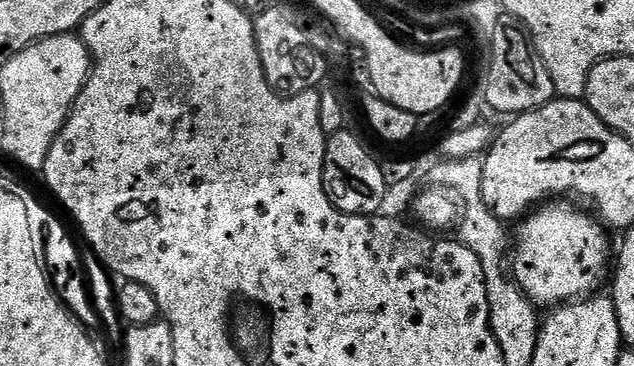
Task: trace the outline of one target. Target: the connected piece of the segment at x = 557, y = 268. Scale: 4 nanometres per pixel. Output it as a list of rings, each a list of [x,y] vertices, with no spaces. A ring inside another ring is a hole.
[[[556,198],[545,202],[531,214],[519,221],[520,229],[514,232],[514,255],[510,260],[510,271],[517,284],[537,306],[552,310],[562,304],[575,302],[591,297],[596,288],[604,280],[604,275],[610,272],[610,256],[608,260],[608,236],[605,225],[601,224],[595,215],[587,216],[575,208],[575,203],[565,202]]]

